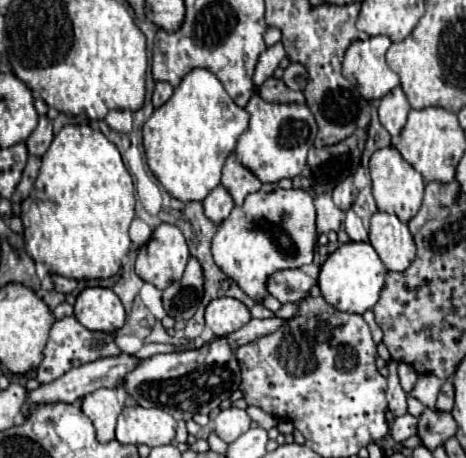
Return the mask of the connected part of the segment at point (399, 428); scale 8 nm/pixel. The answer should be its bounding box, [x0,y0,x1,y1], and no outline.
[390,414,418,442]

